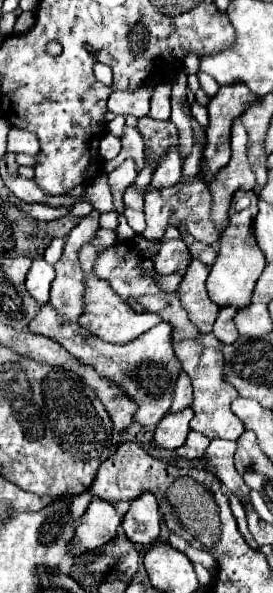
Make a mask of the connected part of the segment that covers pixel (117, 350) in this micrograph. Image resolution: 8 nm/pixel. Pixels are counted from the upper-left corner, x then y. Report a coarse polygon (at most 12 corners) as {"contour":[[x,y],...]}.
{"contour":[[45,303],[29,331],[59,341],[139,405],[137,423],[169,411],[181,363],[161,323],[125,345]]}

